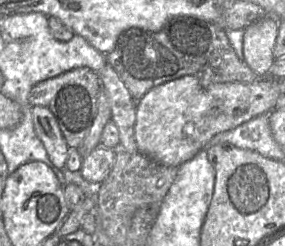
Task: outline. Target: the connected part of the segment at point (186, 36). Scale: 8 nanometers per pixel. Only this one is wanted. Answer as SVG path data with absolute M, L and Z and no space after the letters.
M173 16L157 31L136 27L125 29L118 35L114 48L105 55L105 59L135 102L150 89L183 76L195 76L204 86L254 83L266 77L257 75L238 58L225 30L192 16Z

